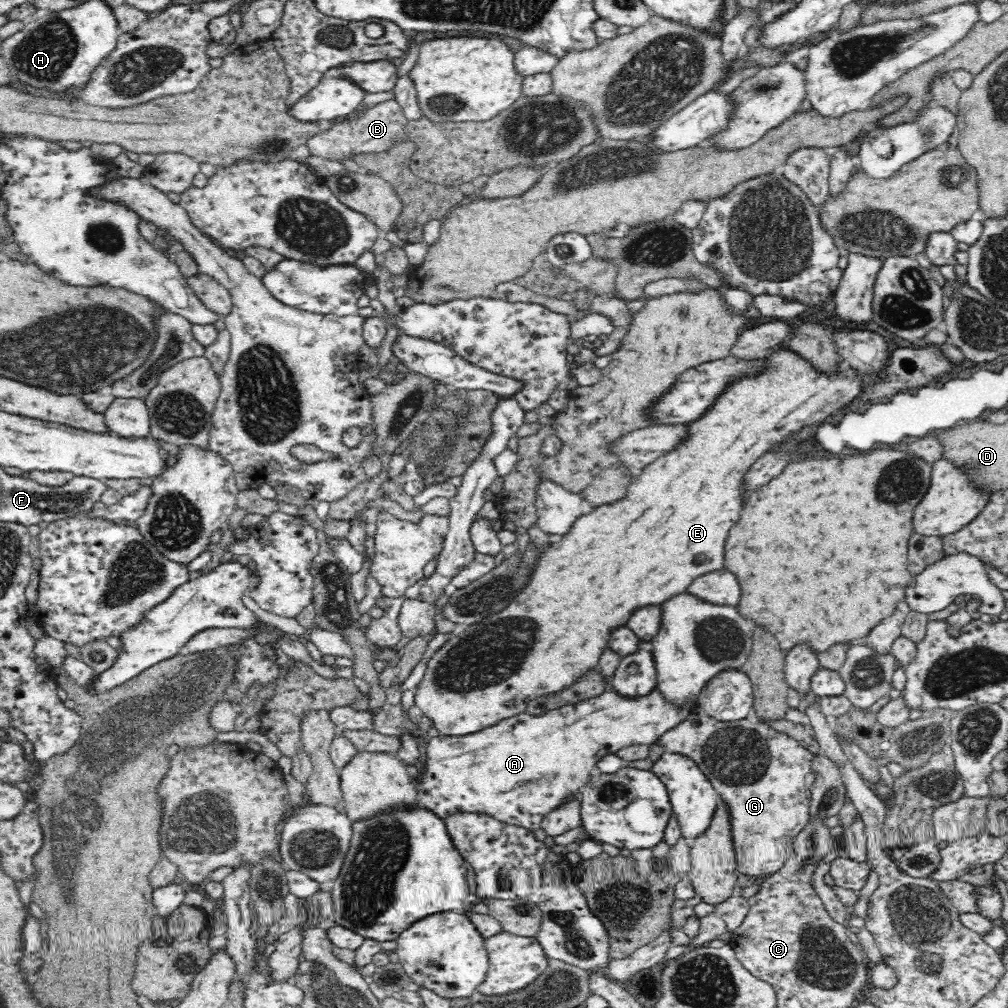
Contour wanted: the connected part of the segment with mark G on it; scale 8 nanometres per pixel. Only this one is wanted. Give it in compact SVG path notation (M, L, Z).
M694 711L659 736L654 743L659 744L666 753L680 754L694 762L718 792L719 799L726 805L730 816L738 875L754 875L759 880L778 872L784 862L793 856L793 839L810 820L810 791L805 786L814 756L797 740L752 718L718 722L704 712Z

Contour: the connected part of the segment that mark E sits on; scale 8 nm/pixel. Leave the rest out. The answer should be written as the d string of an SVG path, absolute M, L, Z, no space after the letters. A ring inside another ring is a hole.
M790 352L774 356L776 368L768 376L744 380L744 384L729 389L716 400L710 412L689 424L690 438L686 444L635 472L624 498L580 515L568 534L546 544L520 592L504 608L480 624L456 624L451 637L428 660L414 696L414 704L441 735L478 732L504 716L524 712L526 704L540 696L570 688L582 676L598 669L612 632L624 626L638 608L660 606L678 594L685 594L694 578L722 568L728 530L742 510L738 486L748 466L772 442L780 442L802 426L822 422L832 412L838 413L860 396L865 385L858 372L846 364L840 375L826 378L814 374L810 364Z

